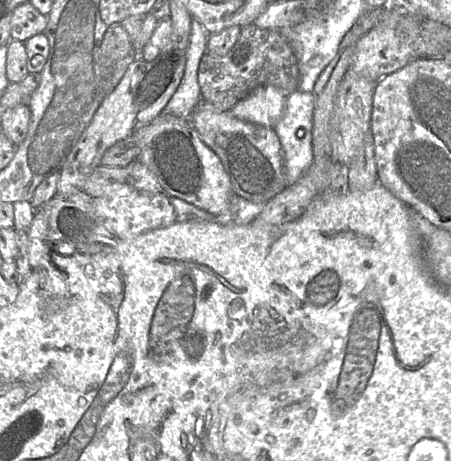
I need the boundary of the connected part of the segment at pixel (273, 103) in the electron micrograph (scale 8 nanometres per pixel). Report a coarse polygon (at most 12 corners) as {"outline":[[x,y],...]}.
{"outline":[[261,86],[230,112],[243,121],[274,129],[287,97]]}

